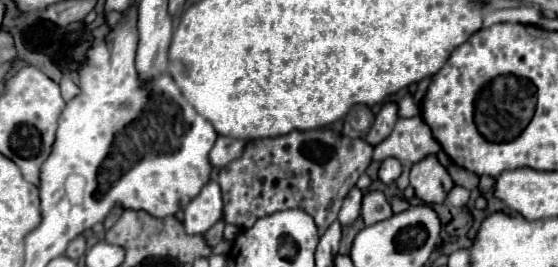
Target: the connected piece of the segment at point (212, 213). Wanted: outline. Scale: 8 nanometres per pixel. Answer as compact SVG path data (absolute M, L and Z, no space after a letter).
M207 182L197 198L183 212L187 234L205 234L223 216L223 196L217 182Z

